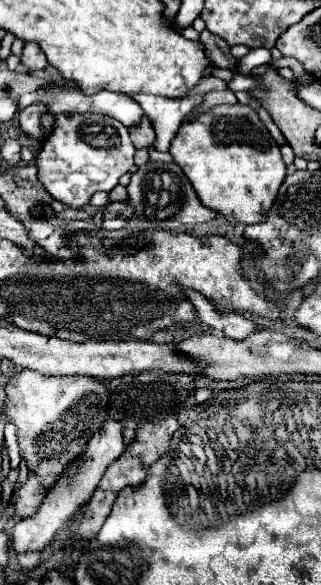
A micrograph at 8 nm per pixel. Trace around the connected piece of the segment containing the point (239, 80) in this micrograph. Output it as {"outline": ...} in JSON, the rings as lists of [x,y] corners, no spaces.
{"outline":[[[235,72],[233,82],[229,84],[229,88],[231,88],[233,92],[237,92],[237,90],[249,90],[249,88],[255,88],[255,82],[253,82],[251,78],[247,78],[247,76],[243,76],[243,74]]]}

